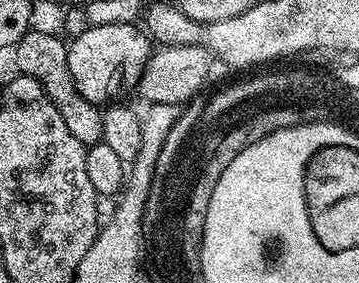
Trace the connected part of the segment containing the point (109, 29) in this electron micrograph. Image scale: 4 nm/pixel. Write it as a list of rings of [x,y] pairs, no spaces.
[[[121,20],[118,24],[88,26],[71,39],[68,47],[70,76],[74,76],[74,84],[78,84],[78,92],[82,92],[86,100],[108,104],[123,99],[120,97],[139,83],[154,46],[147,33],[136,26],[131,26],[128,20]]]

